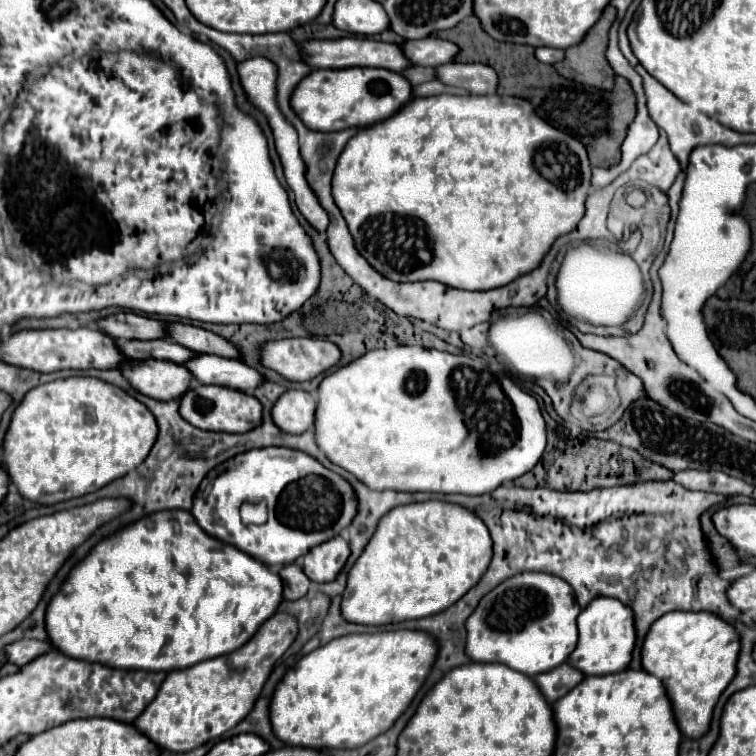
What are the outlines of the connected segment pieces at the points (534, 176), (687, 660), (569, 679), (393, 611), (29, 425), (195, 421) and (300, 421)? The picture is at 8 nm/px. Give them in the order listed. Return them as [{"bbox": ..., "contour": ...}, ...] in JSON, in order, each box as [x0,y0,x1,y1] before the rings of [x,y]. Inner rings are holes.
[{"bbox":[332,94,590,290],"contour":[[[440,94],[428,98],[412,98],[400,112],[390,116],[384,122],[376,122],[372,126],[360,128],[356,136],[344,146],[332,178],[332,198],[340,208],[348,230],[354,238],[354,246],[362,258],[374,266],[382,276],[394,282],[420,282],[420,280],[436,280],[448,284],[452,288],[462,290],[490,290],[498,286],[506,286],[520,274],[534,270],[540,264],[552,242],[574,230],[584,216],[584,200],[590,192],[590,162],[586,148],[580,140],[552,128],[544,120],[540,120],[530,102],[522,98],[504,98],[504,96],[454,96]]]},{"bbox":[642,612,740,738],"contour":[[[668,612],[658,618],[642,644],[642,670],[664,682],[676,724],[686,738],[706,734],[718,696],[736,674],[740,642],[734,628],[708,612]]]},{"bbox":[534,664,584,704],"contour":[[[560,664],[548,672],[542,672],[538,676],[534,676],[536,686],[540,688],[542,696],[546,698],[548,704],[554,704],[558,698],[562,698],[568,690],[572,690],[584,676],[568,666],[568,664]]]},{"bbox":[342,500,490,626],"contour":[[[440,500],[396,506],[380,518],[374,538],[348,572],[342,616],[354,624],[384,626],[438,614],[480,580],[490,560],[490,532],[464,506]]]},{"bbox":[3,376,158,504],"contour":[[[88,376],[48,382],[30,390],[14,410],[3,443],[6,472],[24,498],[38,504],[56,504],[72,496],[96,492],[136,468],[148,456],[156,434],[158,426],[150,410],[118,386]]]},{"bbox":[178,384,262,434],"contour":[[[198,384],[196,388],[186,390],[178,402],[180,402],[180,416],[200,430],[240,434],[256,428],[262,420],[262,404],[252,394],[226,388],[226,386]]]},{"bbox":[272,390,316,434],"contour":[[[302,390],[284,392],[272,406],[274,424],[286,434],[302,434],[314,424],[316,398]]]}]

